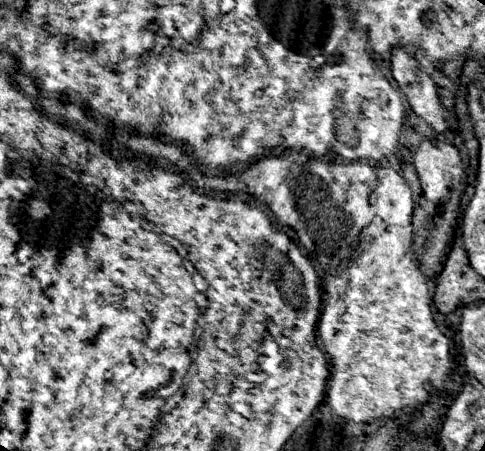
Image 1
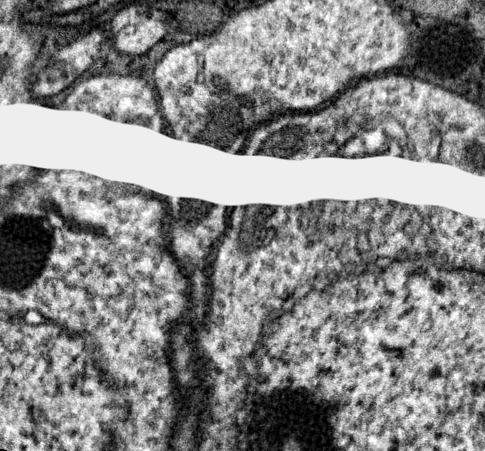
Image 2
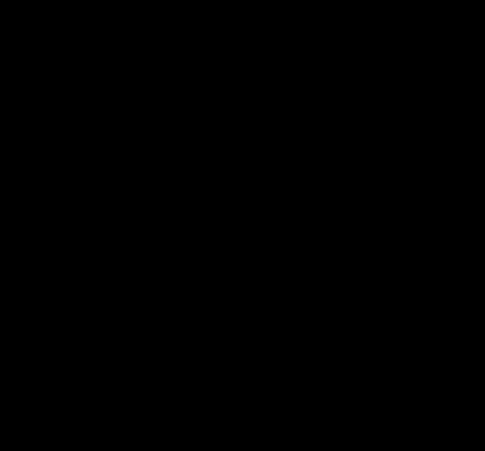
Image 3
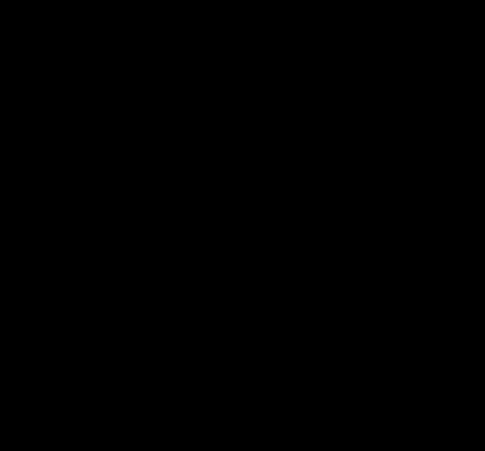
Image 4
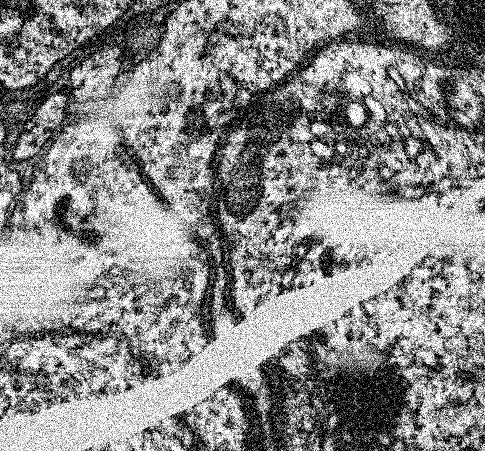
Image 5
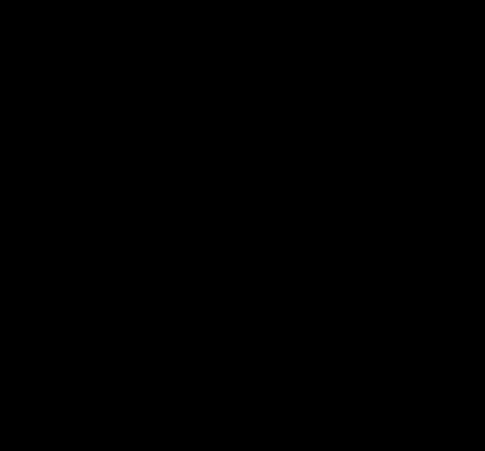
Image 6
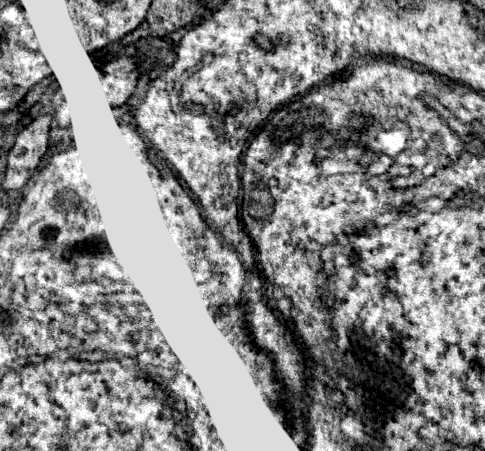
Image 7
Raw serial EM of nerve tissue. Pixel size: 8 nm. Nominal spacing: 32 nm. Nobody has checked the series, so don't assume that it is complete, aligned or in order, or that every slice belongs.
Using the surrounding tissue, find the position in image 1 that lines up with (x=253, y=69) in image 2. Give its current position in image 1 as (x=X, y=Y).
(x=370, y=285)

